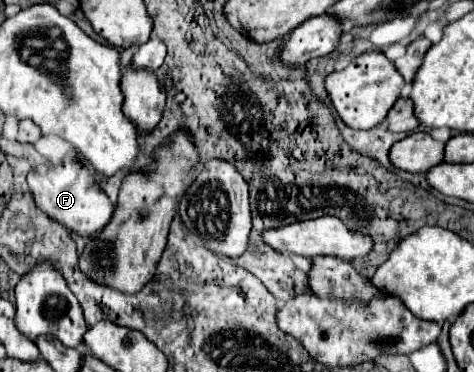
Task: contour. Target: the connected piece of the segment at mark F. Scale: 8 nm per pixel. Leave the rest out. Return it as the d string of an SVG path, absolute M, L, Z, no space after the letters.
M68 155L60 165L48 167L44 173L30 171L28 185L34 195L34 203L40 211L44 211L52 221L64 225L66 229L82 237L100 233L114 215L114 205L110 203L110 199L98 189L98 183L88 173L88 169L82 167L72 155Z

